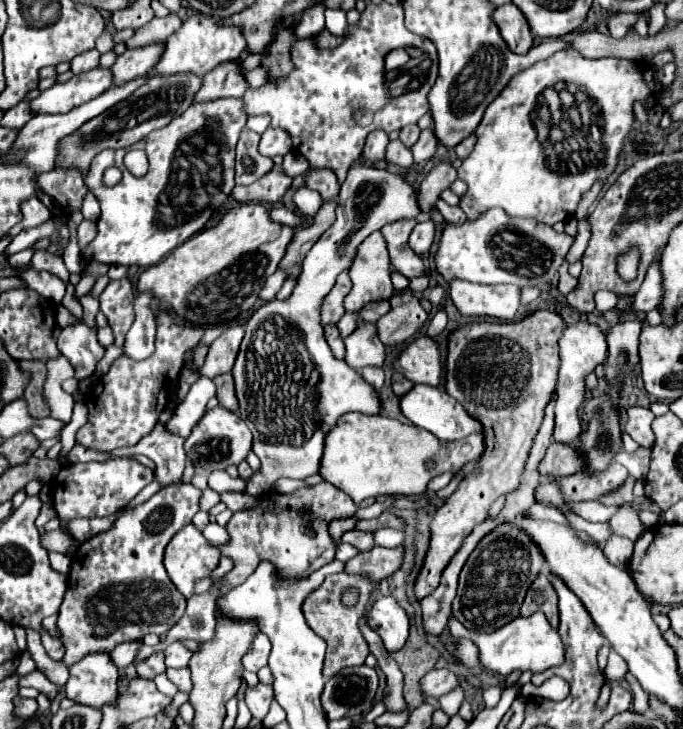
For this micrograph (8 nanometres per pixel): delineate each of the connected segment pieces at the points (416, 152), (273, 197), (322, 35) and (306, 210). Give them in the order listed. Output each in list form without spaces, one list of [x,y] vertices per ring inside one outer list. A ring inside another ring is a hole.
[[[429,128],[429,130],[423,130],[423,132],[421,132],[421,138],[419,138],[419,142],[411,148],[411,152],[413,152],[415,162],[423,162],[423,160],[433,158],[433,154],[437,152],[437,148],[439,148],[437,136],[433,136],[433,128]]]
[[[273,168],[267,176],[263,176],[255,184],[233,188],[231,198],[241,202],[241,204],[247,204],[247,202],[273,204],[273,202],[279,202],[283,198],[283,194],[289,190],[289,186],[291,186],[291,178],[285,176],[279,168]]]
[[[323,28],[319,34],[315,34],[313,36],[315,38],[315,44],[319,46],[319,48],[335,48],[337,44],[341,44],[341,40],[345,38],[345,36],[333,36],[327,28]]]
[[[303,186],[303,188],[299,188],[299,190],[295,192],[293,200],[295,200],[297,210],[299,210],[301,214],[305,214],[307,218],[315,216],[315,214],[317,214],[317,210],[321,208],[321,204],[323,204],[321,194],[319,194],[317,190],[309,190],[309,188],[305,188],[305,186]]]

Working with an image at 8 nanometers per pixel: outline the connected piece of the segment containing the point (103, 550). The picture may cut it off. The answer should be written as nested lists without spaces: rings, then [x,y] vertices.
[[[175,484],[167,486],[165,490],[151,496],[147,502],[135,508],[123,508],[113,522],[113,526],[101,534],[95,534],[87,542],[81,542],[71,558],[69,570],[69,586],[65,600],[59,608],[57,626],[61,630],[61,642],[65,646],[65,664],[71,666],[87,654],[93,652],[111,652],[121,642],[135,642],[141,640],[145,634],[153,632],[157,636],[171,630],[179,618],[185,614],[185,596],[173,588],[165,566],[163,566],[163,550],[169,540],[199,512],[199,498],[201,490],[193,484]]]

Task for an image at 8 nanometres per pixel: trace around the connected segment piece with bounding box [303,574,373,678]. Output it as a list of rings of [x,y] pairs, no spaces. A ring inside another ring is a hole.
[[[331,574],[325,578],[325,582],[307,596],[305,604],[303,604],[303,614],[307,624],[311,626],[311,630],[315,634],[319,634],[325,642],[327,642],[327,654],[325,654],[325,668],[323,668],[323,676],[331,678],[333,674],[337,674],[341,668],[347,666],[361,666],[369,654],[369,646],[363,638],[363,634],[359,632],[359,618],[365,612],[365,604],[369,600],[369,594],[373,592],[373,584],[367,576],[347,576],[347,574]],[[345,588],[357,588],[359,590],[359,602],[353,608],[345,608],[345,604],[341,604],[341,592],[345,592]]]

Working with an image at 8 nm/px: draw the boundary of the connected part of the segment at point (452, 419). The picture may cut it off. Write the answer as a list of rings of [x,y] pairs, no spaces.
[[[427,384],[415,386],[411,392],[407,392],[401,398],[401,412],[405,414],[405,418],[411,424],[429,430],[431,434],[435,434],[443,442],[453,442],[453,440],[461,440],[469,434],[481,434],[483,432],[481,422],[475,420],[471,414],[467,414],[465,408],[461,404],[457,404],[443,388],[429,388]]]

